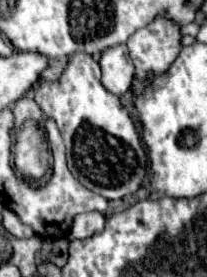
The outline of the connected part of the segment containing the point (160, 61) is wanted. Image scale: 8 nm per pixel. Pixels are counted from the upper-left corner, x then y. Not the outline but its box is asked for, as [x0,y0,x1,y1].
[129,17,181,83]

